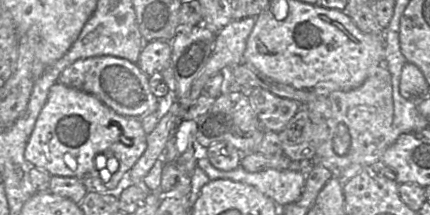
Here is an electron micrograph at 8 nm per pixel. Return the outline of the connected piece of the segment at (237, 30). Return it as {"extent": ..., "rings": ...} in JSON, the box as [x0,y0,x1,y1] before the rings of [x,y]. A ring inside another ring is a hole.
{"extent":[198,17,257,81],"rings":[[[257,17],[232,19],[217,34],[212,54],[198,75],[203,81],[216,73],[225,73],[230,66],[244,64],[243,55],[248,37],[256,23]]]}

